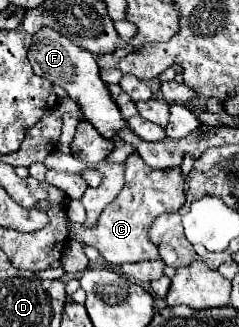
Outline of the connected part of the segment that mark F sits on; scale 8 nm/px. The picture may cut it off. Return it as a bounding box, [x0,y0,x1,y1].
[29,27,125,139]

